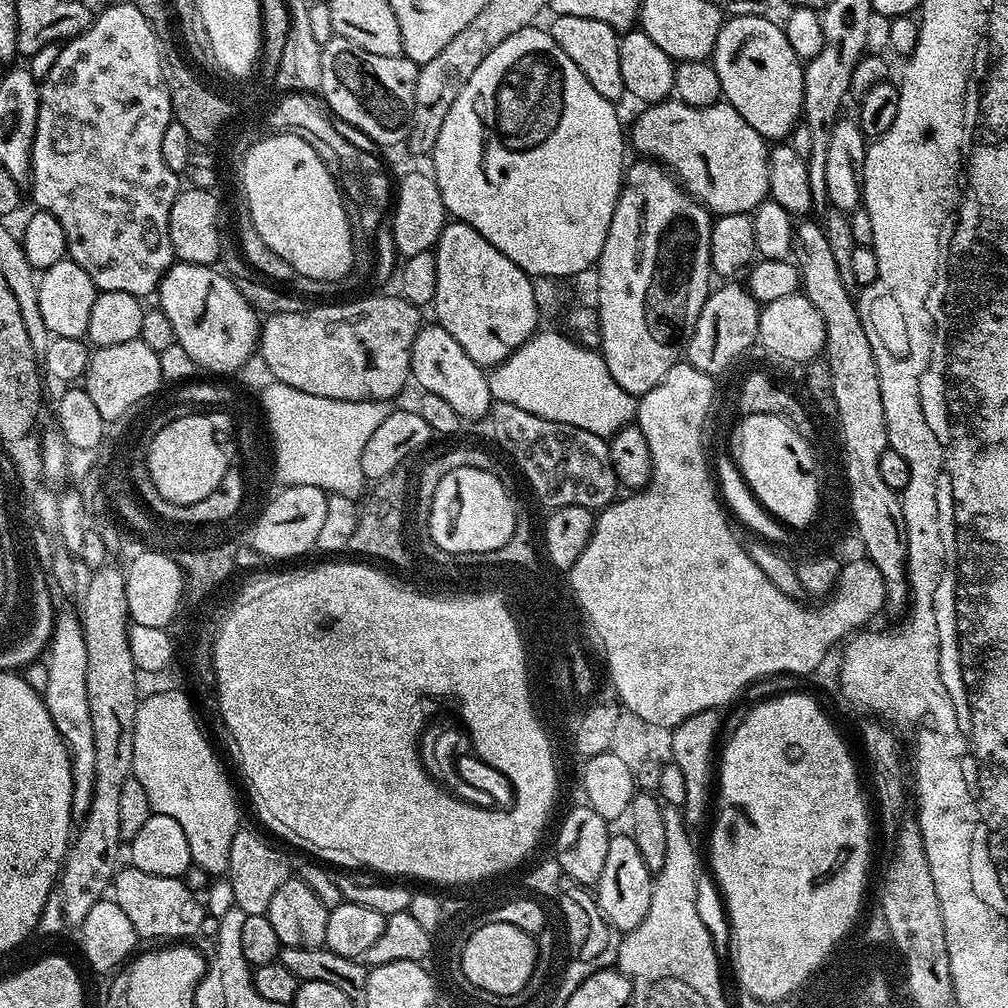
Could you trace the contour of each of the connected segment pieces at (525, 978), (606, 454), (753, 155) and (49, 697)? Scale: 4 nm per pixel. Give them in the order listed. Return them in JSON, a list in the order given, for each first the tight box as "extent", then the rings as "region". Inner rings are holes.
[{"extent":[461,924,538,996],"region":[[[490,924],[482,926],[481,929],[474,930],[467,937],[464,949],[461,954],[462,970],[465,971],[466,978],[481,993],[489,992],[492,996],[517,996],[523,993],[526,982],[530,981],[532,971],[537,964],[538,948],[537,942],[531,935],[523,933],[522,930],[508,924]]]},{"extent":[491,400,618,510],"region":[[[501,400],[493,403],[491,420],[493,438],[512,455],[537,498],[549,504],[549,509],[582,506],[603,510],[617,499],[618,485],[614,466],[610,466],[610,450],[605,437],[530,414],[530,410],[522,410],[522,406]]]},{"extent":[630,98,769,216],"region":[[[675,98],[660,101],[658,104],[647,105],[644,113],[637,118],[630,128],[630,144],[640,151],[644,158],[655,158],[667,168],[677,181],[695,200],[716,216],[726,214],[749,214],[763,204],[768,196],[768,150],[769,145],[763,136],[738,114],[726,102],[717,102],[705,108],[691,108]]]},{"extent":[42,612,95,825],"region":[[[62,612],[53,619],[51,639],[46,654],[47,683],[42,695],[47,712],[67,746],[71,760],[71,820],[73,825],[84,823],[93,800],[95,745],[93,723],[90,720],[89,698],[86,691],[86,669],[89,666],[84,630],[79,615]]]}]

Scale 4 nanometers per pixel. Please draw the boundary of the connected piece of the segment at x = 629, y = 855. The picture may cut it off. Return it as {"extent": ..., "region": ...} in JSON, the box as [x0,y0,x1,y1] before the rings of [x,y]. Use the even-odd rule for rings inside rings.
{"extent":[594,835,654,934],"region":[[[613,835],[608,841],[606,863],[602,866],[600,879],[594,885],[594,897],[599,904],[600,912],[613,929],[620,934],[627,934],[636,929],[646,918],[646,910],[650,910],[650,898],[654,873],[642,862],[642,854],[638,846],[634,846],[631,835]]]}

